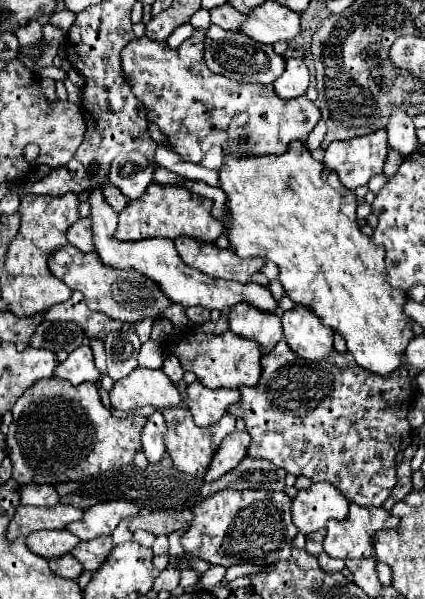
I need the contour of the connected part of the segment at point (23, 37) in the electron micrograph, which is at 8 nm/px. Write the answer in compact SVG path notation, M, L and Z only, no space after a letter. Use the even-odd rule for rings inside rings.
M34 19L34 21L30 21L28 25L22 25L22 27L16 31L16 37L18 37L20 45L24 45L24 47L34 45L34 43L40 41L40 37L42 37L42 25Z

